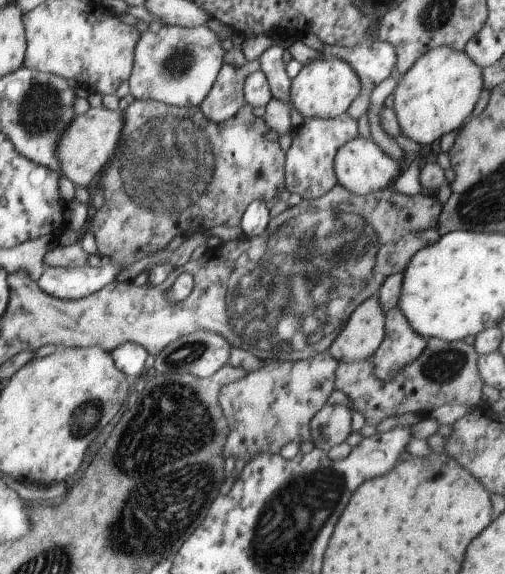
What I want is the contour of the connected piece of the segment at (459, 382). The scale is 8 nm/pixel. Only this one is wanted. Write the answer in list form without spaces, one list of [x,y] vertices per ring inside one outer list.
[[[430,338],[425,350],[405,368],[397,372],[396,383],[381,382],[375,378],[373,362],[340,362],[335,373],[334,390],[341,391],[351,400],[351,409],[361,412],[367,425],[377,425],[391,415],[414,412],[427,418],[433,409],[449,404],[467,404],[475,407],[482,401],[484,382],[478,371],[478,354],[474,345],[465,341],[445,342],[441,338]]]

